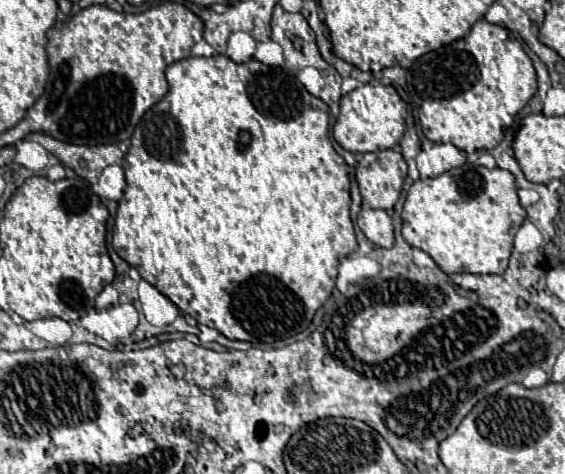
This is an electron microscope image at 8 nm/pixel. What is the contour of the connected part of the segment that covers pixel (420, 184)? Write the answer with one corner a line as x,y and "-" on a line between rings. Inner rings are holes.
465,162
441,176
413,182
403,206
403,238
427,252
447,272
503,274
513,250
513,236
527,212
519,204
513,174

